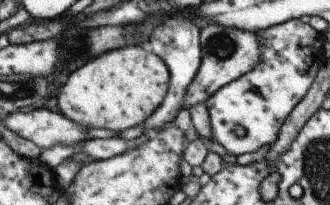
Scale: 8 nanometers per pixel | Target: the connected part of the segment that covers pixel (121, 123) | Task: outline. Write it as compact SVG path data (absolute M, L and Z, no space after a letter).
M141 45L111 49L109 53L92 58L69 74L57 96L58 107L75 125L125 131L129 127L143 126L147 117L161 108L169 93L171 78L164 59Z

